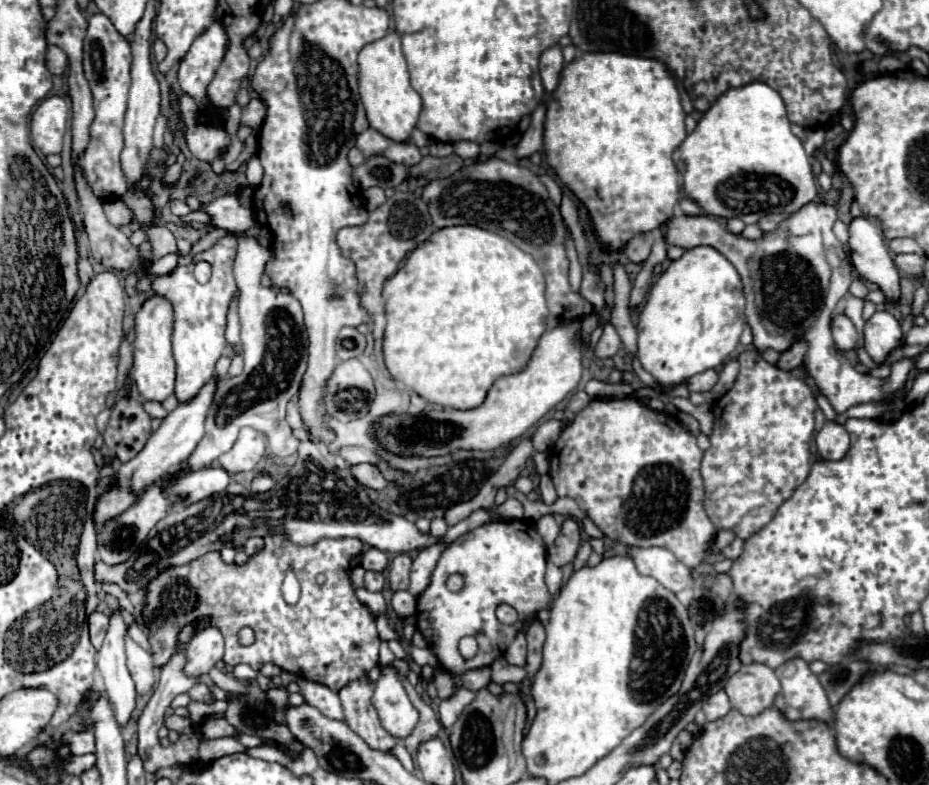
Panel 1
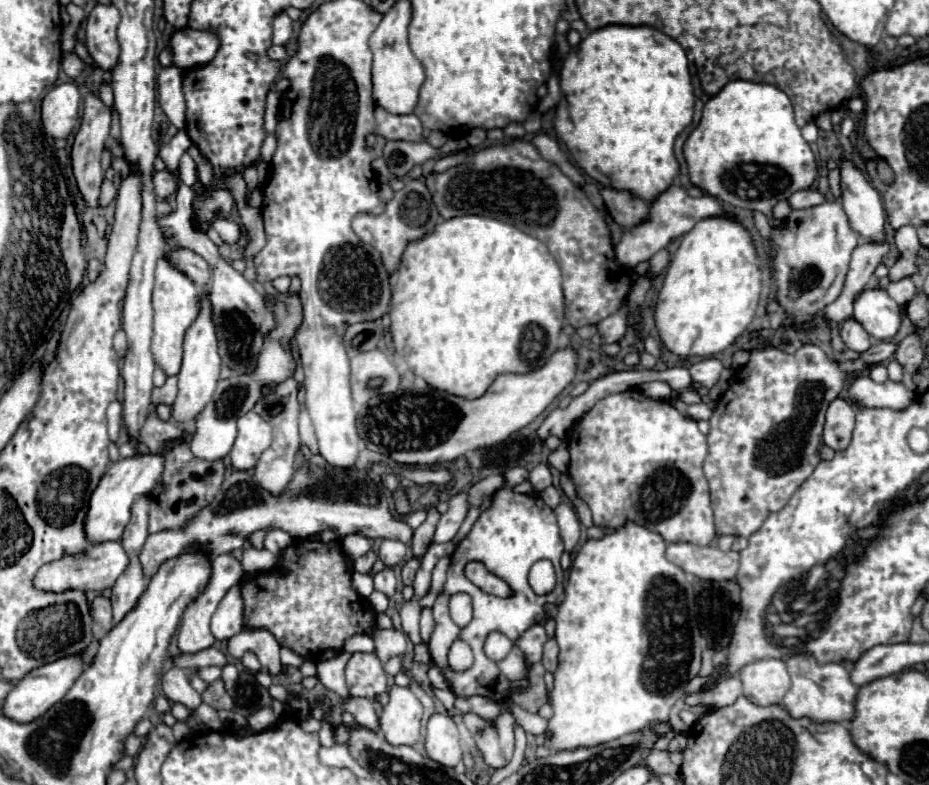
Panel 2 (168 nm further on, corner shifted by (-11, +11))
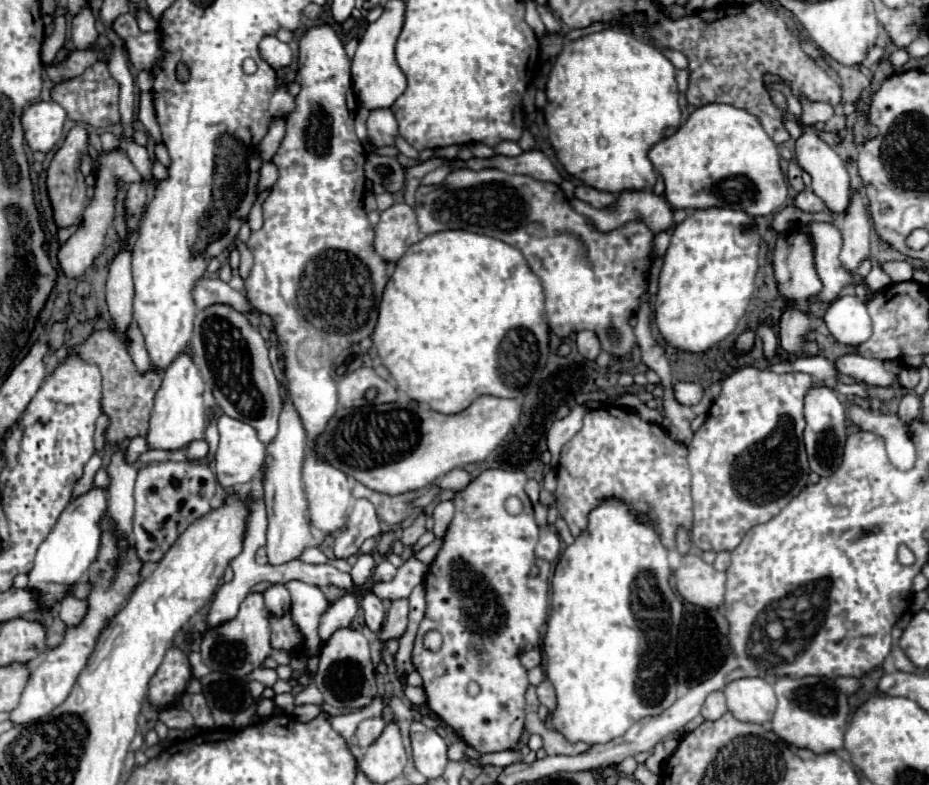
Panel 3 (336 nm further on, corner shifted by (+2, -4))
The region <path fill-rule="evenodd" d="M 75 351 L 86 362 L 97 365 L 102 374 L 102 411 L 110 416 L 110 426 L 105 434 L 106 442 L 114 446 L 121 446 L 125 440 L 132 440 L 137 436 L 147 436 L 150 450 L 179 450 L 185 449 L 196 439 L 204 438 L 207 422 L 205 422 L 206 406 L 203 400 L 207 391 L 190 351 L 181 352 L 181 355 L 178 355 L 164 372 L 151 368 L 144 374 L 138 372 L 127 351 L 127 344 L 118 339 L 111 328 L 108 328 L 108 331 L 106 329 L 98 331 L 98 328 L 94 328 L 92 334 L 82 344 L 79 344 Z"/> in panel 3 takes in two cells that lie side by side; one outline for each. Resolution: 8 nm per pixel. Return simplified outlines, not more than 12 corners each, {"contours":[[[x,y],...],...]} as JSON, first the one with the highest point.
{"contours":[[[111,328],[75,351],[102,374],[106,442],[147,436],[163,372],[140,374]],[[190,351],[163,372],[147,441],[205,436],[205,383]]]}

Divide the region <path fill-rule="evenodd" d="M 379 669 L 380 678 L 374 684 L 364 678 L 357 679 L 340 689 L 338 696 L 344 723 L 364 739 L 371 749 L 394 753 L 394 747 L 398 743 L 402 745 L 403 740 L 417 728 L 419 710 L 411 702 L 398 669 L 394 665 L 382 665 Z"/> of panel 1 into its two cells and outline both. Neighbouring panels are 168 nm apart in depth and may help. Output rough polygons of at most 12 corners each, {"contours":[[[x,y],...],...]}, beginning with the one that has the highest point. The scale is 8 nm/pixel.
{"contours":[[[382,665],[371,703],[388,733],[405,740],[417,728],[394,665]],[[357,679],[338,691],[343,720],[375,751],[403,739],[382,727],[373,684]]]}

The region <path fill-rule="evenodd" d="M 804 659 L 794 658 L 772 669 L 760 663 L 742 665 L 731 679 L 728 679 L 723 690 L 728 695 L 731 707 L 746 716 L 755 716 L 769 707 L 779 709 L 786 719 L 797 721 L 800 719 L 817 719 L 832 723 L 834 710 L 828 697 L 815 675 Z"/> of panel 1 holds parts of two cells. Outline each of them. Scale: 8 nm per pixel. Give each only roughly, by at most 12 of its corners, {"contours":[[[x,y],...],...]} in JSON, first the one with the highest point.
{"contours":[[[804,659],[775,668],[774,707],[830,724],[834,710]],[[742,665],[723,690],[731,707],[755,716],[781,689],[775,669]]]}

